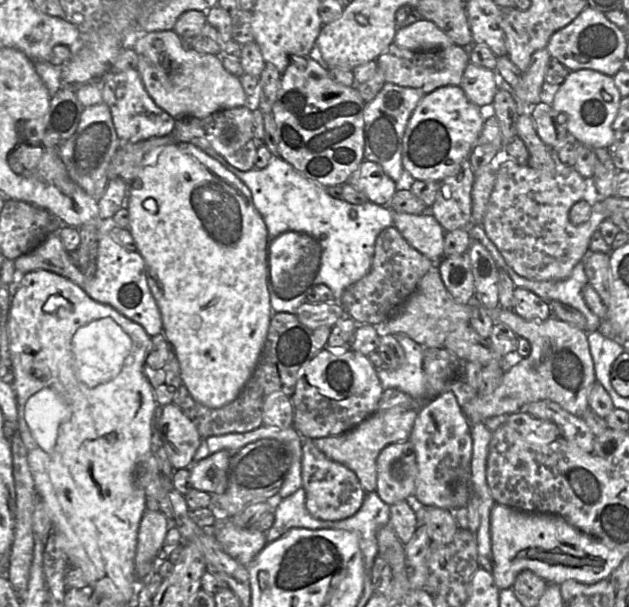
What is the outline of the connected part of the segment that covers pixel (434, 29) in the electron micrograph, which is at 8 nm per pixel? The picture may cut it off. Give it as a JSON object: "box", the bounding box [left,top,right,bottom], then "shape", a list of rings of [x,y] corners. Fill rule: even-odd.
{"box":[393,19,454,51],"shape":[[[426,19],[399,28],[393,42],[412,51],[438,50],[454,44],[441,29]]]}

